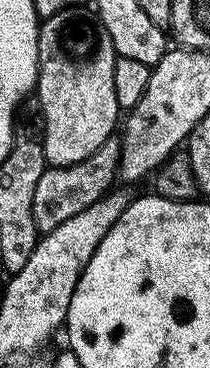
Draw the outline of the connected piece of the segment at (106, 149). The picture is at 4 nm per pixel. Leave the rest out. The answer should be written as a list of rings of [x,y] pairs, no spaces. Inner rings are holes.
[[[112,138],[85,161],[67,168],[48,167],[41,174],[41,182],[37,182],[37,191],[33,193],[33,218],[40,233],[57,230],[63,222],[69,222],[69,218],[81,214],[81,210],[93,206],[93,202],[108,195],[112,191],[111,183],[119,176],[120,155],[120,141]]]

